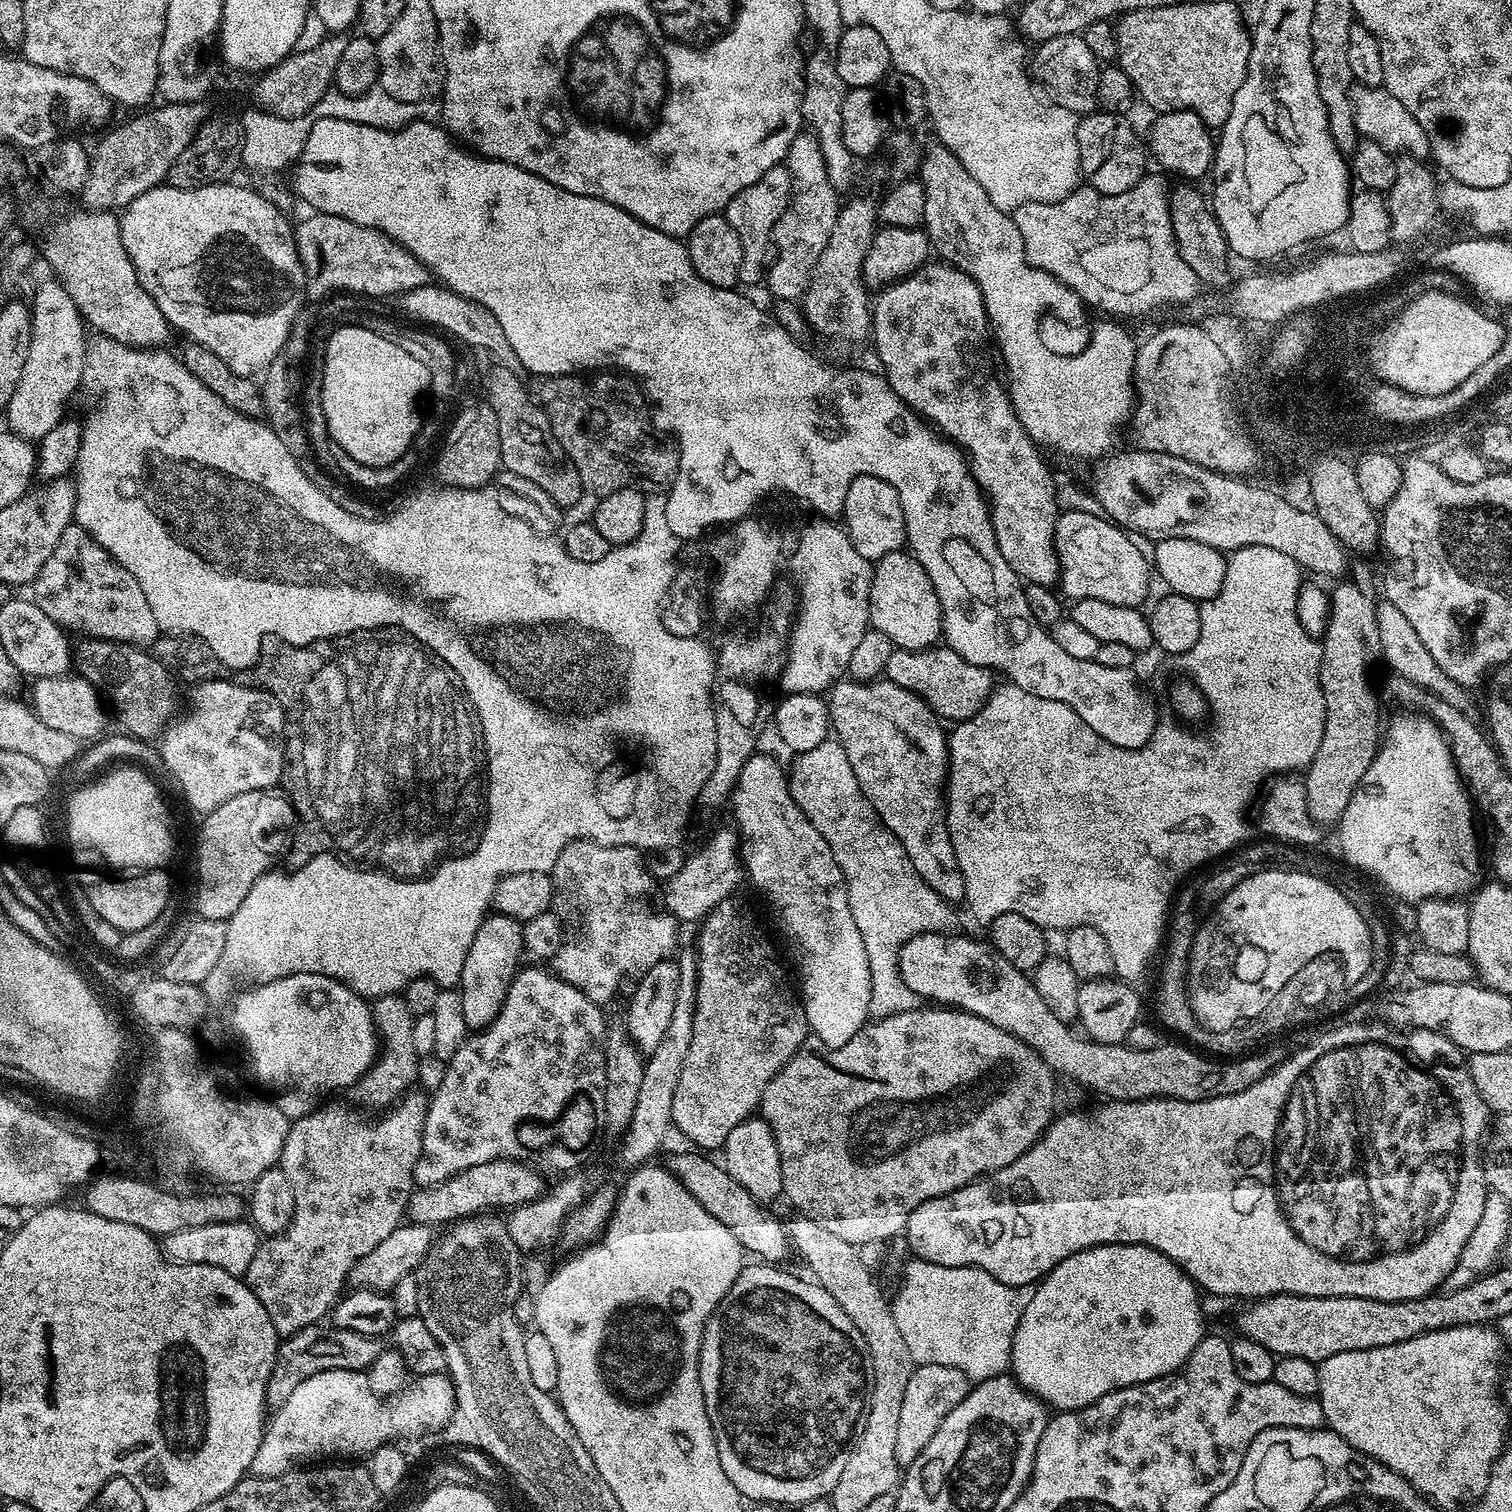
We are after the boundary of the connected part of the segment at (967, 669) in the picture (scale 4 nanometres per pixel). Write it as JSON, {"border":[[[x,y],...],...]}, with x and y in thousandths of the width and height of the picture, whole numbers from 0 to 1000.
{"border":[[[617,427],[616,429],[591,428],[589,436],[586,438],[584,446],[591,451],[609,460],[616,468],[616,470],[622,477],[634,478],[644,475],[649,470],[653,461],[657,457],[657,445],[655,442],[644,440],[639,438],[630,429]]]}

